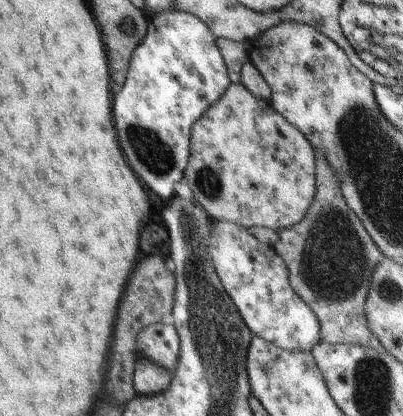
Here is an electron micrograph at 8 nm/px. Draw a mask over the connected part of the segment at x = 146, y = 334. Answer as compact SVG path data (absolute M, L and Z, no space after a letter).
M155 323L146 326L138 338L138 352L171 372L175 372L180 355L180 338L173 325Z

